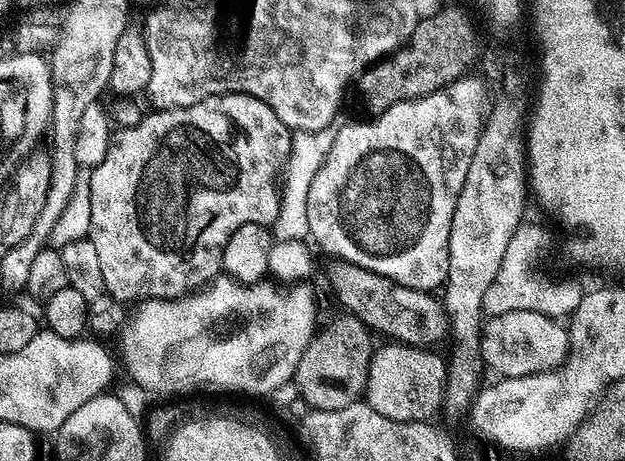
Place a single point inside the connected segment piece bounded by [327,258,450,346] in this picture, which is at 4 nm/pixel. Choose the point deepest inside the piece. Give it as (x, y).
(402, 314)

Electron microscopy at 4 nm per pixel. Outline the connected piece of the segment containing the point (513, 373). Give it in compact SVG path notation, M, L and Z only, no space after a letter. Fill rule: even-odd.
M516 310L514 312L506 312L504 314L496 315L489 317L481 327L481 336L480 336L480 358L481 363L488 369L488 367L492 368L496 372L496 376L503 378L525 378L532 376L534 374L540 374L541 372L548 372L554 368L562 365L564 360L569 354L570 351L570 343L569 343L569 331L566 328L561 327L562 324L555 319L549 318L546 315L538 313L536 311L530 310Z

